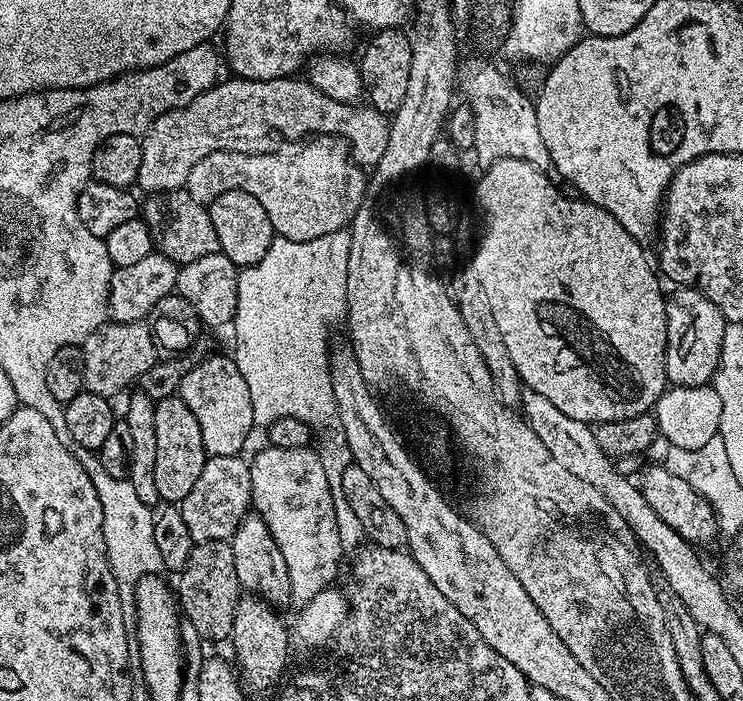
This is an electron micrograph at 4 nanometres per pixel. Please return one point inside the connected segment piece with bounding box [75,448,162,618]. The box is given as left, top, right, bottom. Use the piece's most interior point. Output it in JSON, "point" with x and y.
{"point":[127,523]}

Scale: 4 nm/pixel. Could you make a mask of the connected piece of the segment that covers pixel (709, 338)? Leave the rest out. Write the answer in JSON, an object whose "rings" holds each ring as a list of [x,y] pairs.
{"rings":[[[676,286],[671,289],[666,300],[666,374],[668,384],[678,388],[689,388],[690,386],[711,385],[716,371],[720,368],[720,355],[722,354],[722,338],[724,337],[725,318],[710,302],[710,298],[702,295],[697,288],[685,288]]]}

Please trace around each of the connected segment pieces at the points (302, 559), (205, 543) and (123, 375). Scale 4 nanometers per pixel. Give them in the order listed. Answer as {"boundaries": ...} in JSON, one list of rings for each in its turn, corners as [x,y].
{"boundaries":[[[[264,447],[249,465],[251,470],[251,496],[253,509],[267,524],[274,535],[275,542],[282,550],[290,571],[292,604],[301,608],[310,603],[318,593],[329,587],[338,572],[338,562],[344,555],[340,545],[336,519],[334,518],[333,498],[327,485],[326,470],[322,466],[319,453],[311,447],[306,448],[274,448]]],[[[201,540],[193,543],[186,566],[178,573],[174,592],[183,619],[204,640],[227,641],[232,635],[234,610],[238,606],[242,589],[234,571],[232,546],[226,540]]],[[[131,320],[125,324],[105,322],[101,328],[94,330],[84,339],[82,347],[84,391],[109,398],[116,398],[119,392],[127,393],[158,359],[156,343],[144,320]]]]}

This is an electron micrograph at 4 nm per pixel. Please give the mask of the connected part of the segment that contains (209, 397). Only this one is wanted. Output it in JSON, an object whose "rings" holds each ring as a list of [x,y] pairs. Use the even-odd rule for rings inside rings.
{"rings":[[[209,354],[202,363],[194,366],[186,378],[180,383],[179,396],[184,399],[186,406],[190,406],[190,414],[198,421],[202,430],[202,446],[208,456],[239,456],[245,450],[244,443],[248,440],[252,428],[256,424],[254,406],[250,406],[250,389],[246,386],[246,378],[242,378],[242,370],[238,370],[235,359],[231,355],[215,356]]]}

